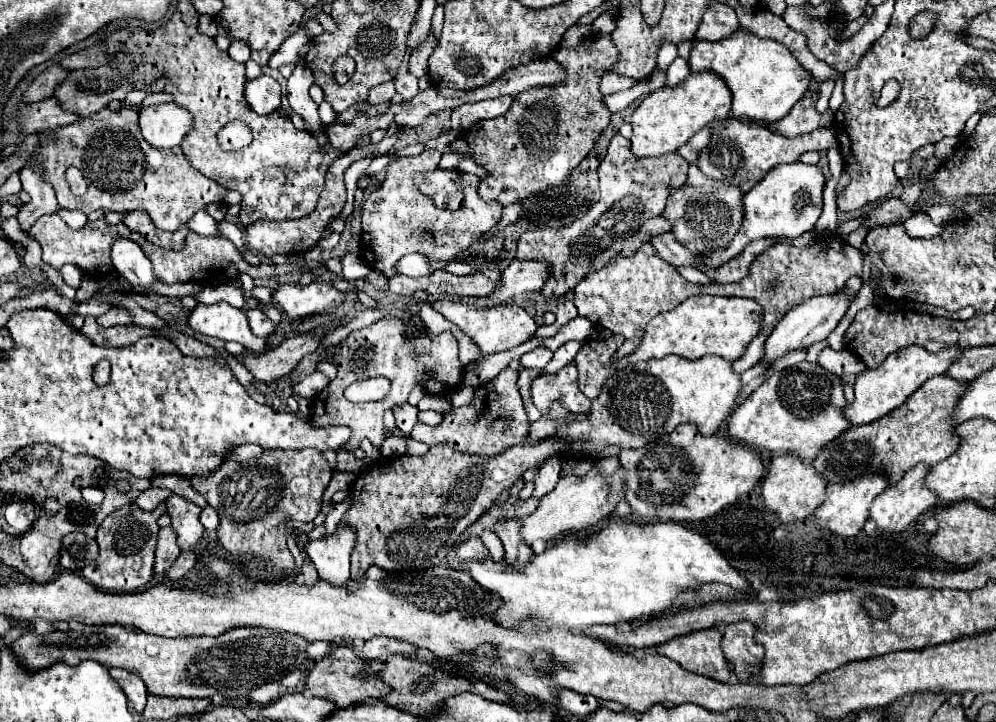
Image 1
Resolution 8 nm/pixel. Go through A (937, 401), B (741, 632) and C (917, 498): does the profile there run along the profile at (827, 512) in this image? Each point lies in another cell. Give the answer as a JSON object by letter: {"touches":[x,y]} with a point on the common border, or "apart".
{"A":{"touches":[861,477]},"B":"apart","C":{"touches":[873,499]}}

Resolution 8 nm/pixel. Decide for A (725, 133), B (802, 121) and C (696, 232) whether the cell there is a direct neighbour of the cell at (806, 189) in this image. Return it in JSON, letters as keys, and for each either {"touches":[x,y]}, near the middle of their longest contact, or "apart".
{"A":{"touches":[767,173]},"B":"apart","C":{"touches":[717,247]}}

